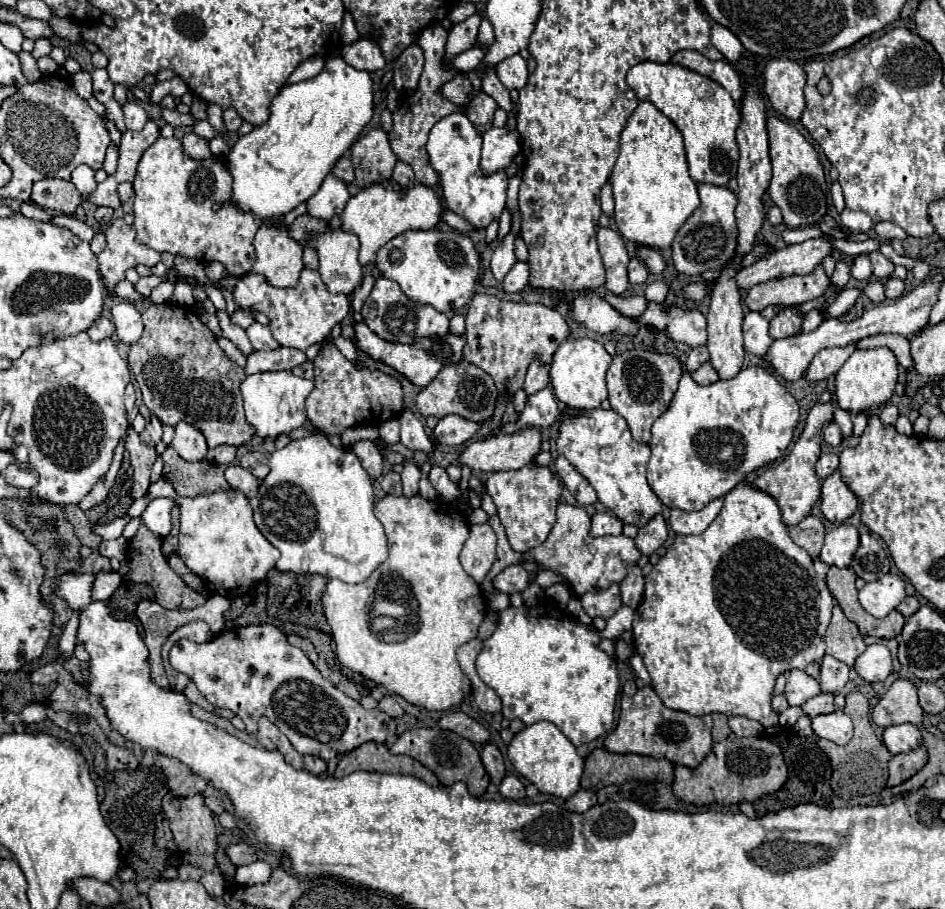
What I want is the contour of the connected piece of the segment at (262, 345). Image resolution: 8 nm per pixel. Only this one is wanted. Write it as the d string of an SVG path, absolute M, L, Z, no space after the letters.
M253 323L249 329L247 329L247 335L249 335L249 341L251 345L257 349L257 351L273 351L273 349L279 349L279 341L271 335L271 329L261 325L261 323Z

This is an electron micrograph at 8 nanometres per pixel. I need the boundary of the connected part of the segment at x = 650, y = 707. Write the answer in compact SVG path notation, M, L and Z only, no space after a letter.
M653 687L639 689L633 697L621 695L621 715L617 727L605 739L605 749L611 753L637 753L649 757L665 757L671 763L679 763L695 769L711 751L711 715L695 717L683 711L667 709Z

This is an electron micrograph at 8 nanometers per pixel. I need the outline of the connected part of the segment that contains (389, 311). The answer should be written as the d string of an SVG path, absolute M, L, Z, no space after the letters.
M379 277L373 285L373 291L361 311L365 325L377 333L385 341L395 343L413 343L417 337L433 337L433 335L447 335L449 331L449 317L435 311L431 305L421 305L411 301L399 287L399 283Z

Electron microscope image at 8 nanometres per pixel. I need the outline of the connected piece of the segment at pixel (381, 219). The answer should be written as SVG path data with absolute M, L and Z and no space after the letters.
M371 185L349 199L345 211L341 213L341 227L349 233L355 233L361 243L359 251L359 263L369 265L375 263L377 251L397 235L405 231L429 231L435 229L441 223L441 215L445 211L443 195L435 193L427 185L413 185L405 191L385 189L383 185Z

